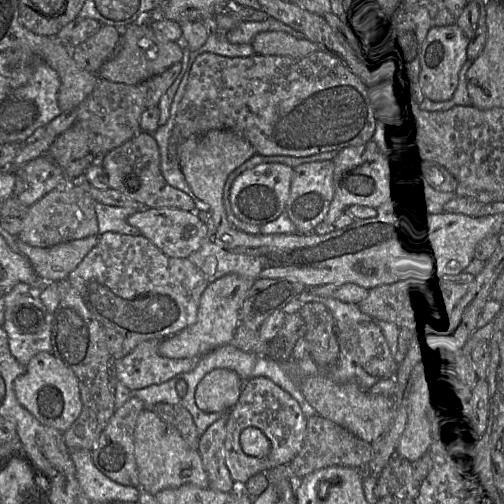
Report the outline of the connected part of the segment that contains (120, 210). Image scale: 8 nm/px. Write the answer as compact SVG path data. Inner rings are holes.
M96 203L95 212L98 222L98 235L106 232L116 232L130 236L141 235L137 228L127 222L127 218L137 212L137 209Z

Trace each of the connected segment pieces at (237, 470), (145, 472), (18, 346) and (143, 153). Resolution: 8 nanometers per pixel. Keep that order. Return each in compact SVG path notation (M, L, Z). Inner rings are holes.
M253 377L244 383L236 405L229 411L226 425L224 459L236 484L245 483L255 474L267 472L279 465L289 464L301 450L306 435L308 418L293 396L267 377ZM248 427L260 429L270 440L270 452L264 457L253 457L244 453L240 435Z
M144 409L138 416L134 431L134 454L140 487L153 496L167 488L194 484L209 488L209 479L198 450L192 449L172 425L153 410Z
M4 305L4 324L11 354L22 365L27 366L31 358L39 352L52 352L51 326L52 314L47 313L47 325L43 331L35 334L18 333L12 323L12 308Z
M139 131L131 139L107 152L99 161L107 174L109 188L149 208L175 208L190 212L197 210L185 192L172 187L165 180L161 171L160 150L152 133Z

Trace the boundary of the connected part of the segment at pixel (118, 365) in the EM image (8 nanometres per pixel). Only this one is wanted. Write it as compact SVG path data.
M162 340L143 341L131 353L114 361L114 375L130 391L164 383L197 366L200 357L172 359L161 356L158 347Z

